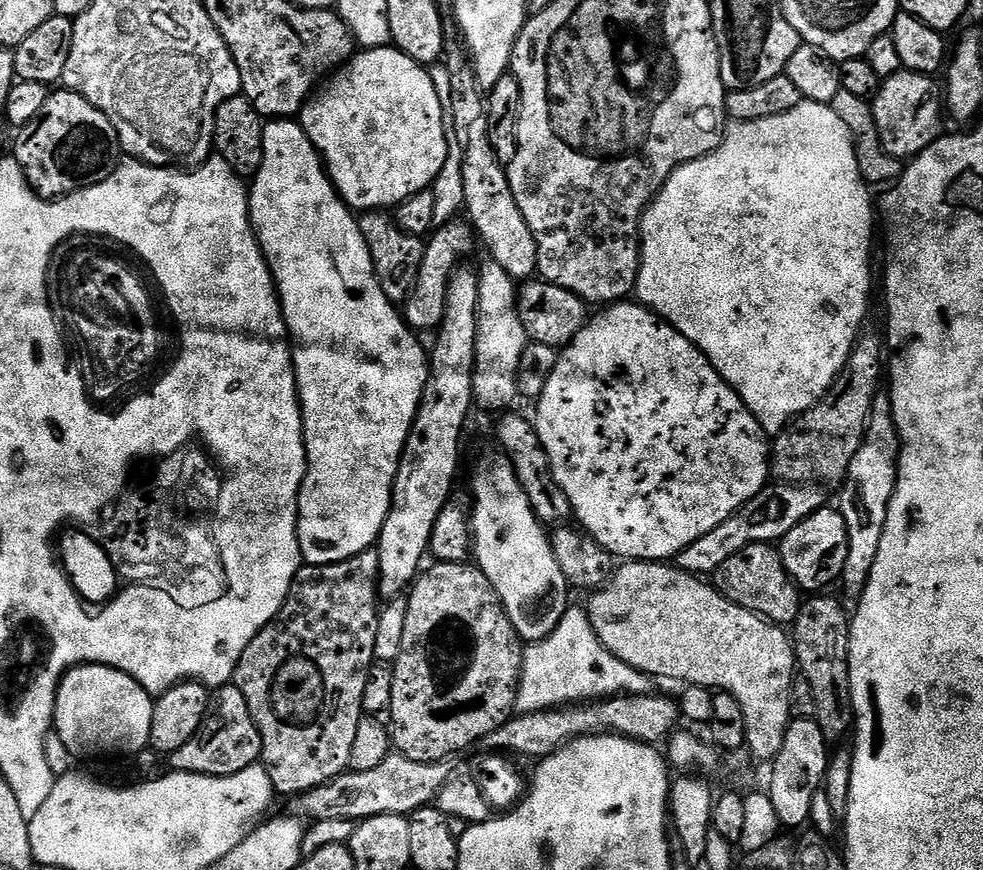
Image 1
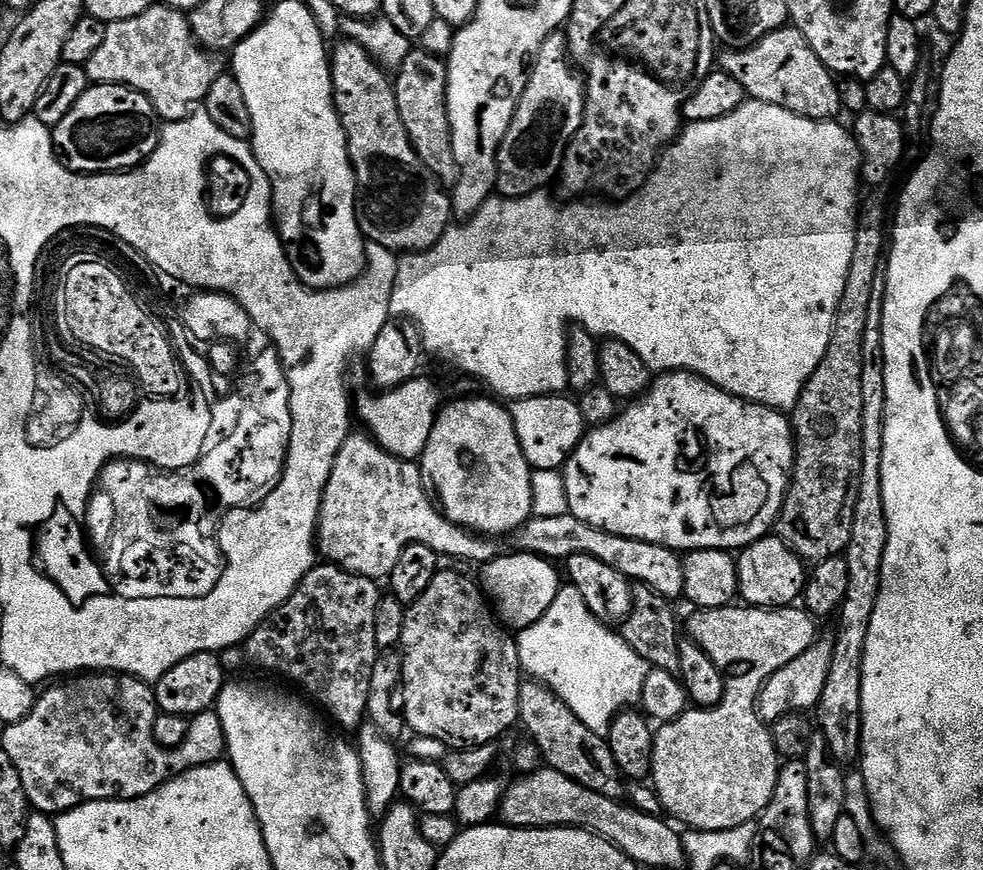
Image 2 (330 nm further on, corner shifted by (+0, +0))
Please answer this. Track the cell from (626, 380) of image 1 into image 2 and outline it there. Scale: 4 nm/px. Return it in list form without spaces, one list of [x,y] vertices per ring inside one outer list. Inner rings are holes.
[[[666,372],[653,379],[652,387],[643,397],[629,403],[628,408],[619,413],[609,424],[601,424],[585,431],[580,445],[572,452],[572,457],[562,469],[568,511],[582,522],[595,528],[618,534],[622,538],[634,538],[658,546],[666,546],[681,554],[687,554],[703,548],[723,548],[725,550],[743,550],[755,540],[769,535],[776,527],[776,520],[784,505],[784,495],[788,492],[788,481],[792,479],[792,464],[796,461],[796,445],[792,439],[792,425],[783,411],[767,408],[761,404],[751,404],[748,400],[739,400],[728,392],[722,391],[710,381],[703,380],[693,372]]]

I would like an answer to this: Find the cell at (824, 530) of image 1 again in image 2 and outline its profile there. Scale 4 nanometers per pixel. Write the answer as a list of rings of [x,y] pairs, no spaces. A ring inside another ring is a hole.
[[[775,534],[763,536],[743,549],[739,553],[736,569],[740,583],[739,599],[745,605],[753,608],[787,608],[795,605],[803,597],[804,585],[808,583],[809,569],[806,567],[805,561],[801,560],[796,551],[786,542],[782,542]]]

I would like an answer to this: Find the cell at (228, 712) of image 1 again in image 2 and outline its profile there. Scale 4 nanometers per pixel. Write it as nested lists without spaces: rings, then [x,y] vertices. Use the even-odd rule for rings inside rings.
[[[100,670],[95,674],[80,674],[48,687],[37,695],[34,710],[30,710],[22,722],[14,722],[3,729],[2,750],[10,754],[10,762],[14,762],[22,778],[22,790],[26,790],[29,805],[37,813],[69,812],[80,804],[95,800],[136,800],[160,788],[167,780],[189,772],[191,768],[219,764],[225,759],[228,743],[220,715],[215,710],[200,712],[189,719],[186,742],[182,742],[182,746],[158,746],[154,738],[154,722],[158,715],[156,694],[151,683],[136,676]]]

